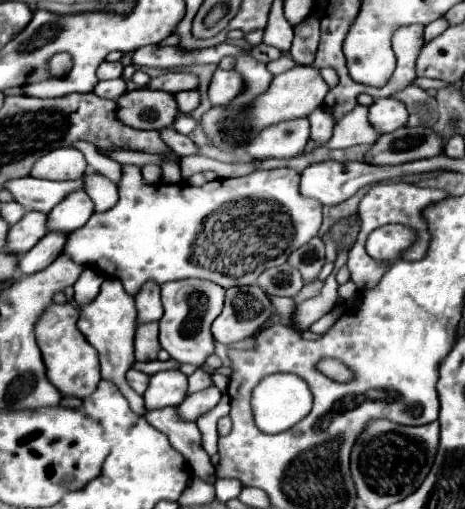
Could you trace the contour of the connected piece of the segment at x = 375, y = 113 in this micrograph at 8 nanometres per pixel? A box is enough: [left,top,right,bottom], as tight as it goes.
[369,98,407,134]

